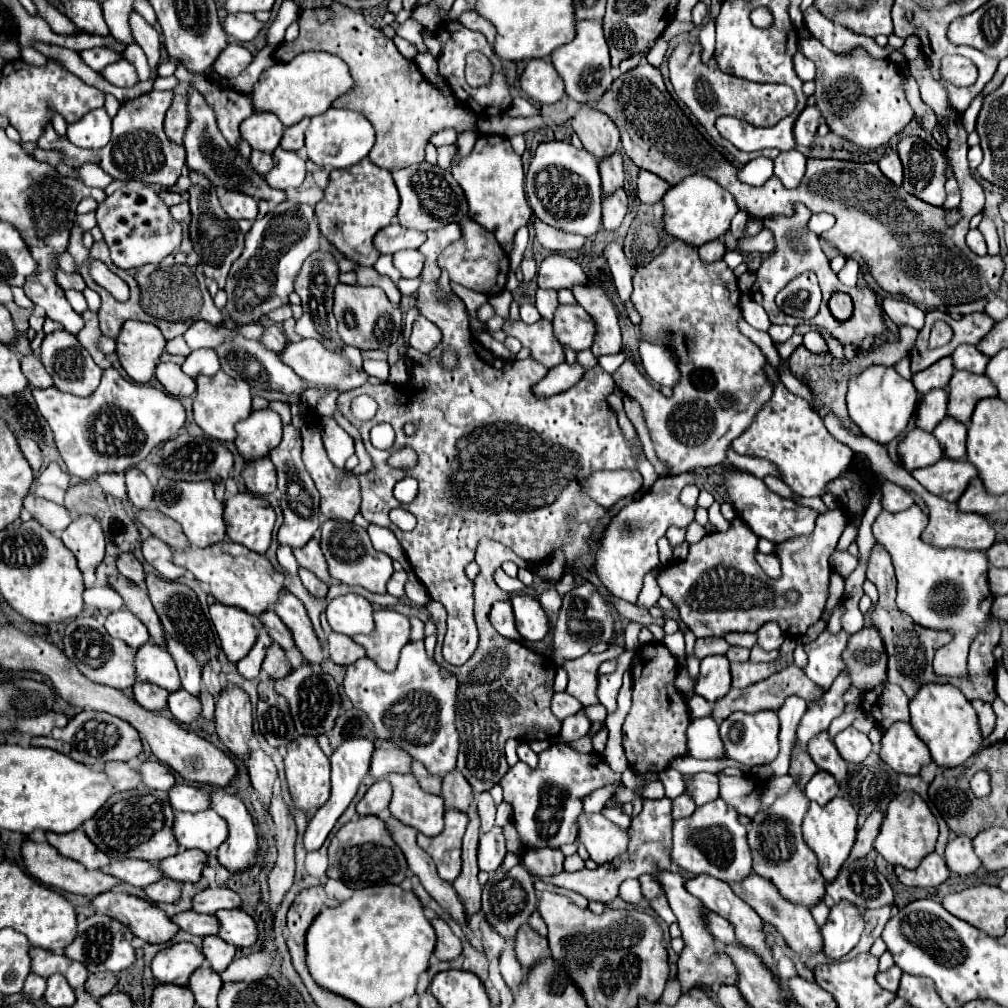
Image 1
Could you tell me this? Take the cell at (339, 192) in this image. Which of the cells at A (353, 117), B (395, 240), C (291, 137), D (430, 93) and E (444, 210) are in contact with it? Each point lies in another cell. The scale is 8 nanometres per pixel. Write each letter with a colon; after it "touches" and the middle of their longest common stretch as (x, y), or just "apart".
A: touches (349, 166)
B: touches (374, 237)
C: apart
D: touches (378, 165)
E: touches (397, 193)

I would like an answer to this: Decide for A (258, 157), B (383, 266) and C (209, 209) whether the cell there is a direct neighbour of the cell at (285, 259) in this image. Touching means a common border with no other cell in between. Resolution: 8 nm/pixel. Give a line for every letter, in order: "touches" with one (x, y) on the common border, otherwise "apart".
A: apart
B: apart
C: touches (234, 261)

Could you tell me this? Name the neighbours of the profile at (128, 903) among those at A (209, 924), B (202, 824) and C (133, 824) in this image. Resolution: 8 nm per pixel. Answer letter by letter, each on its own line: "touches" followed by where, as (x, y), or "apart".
A: touches (175, 923)
B: apart
C: apart

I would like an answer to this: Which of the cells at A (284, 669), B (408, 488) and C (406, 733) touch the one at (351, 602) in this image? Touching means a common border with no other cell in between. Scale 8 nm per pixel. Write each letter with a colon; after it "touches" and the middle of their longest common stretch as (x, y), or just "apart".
A: apart
B: apart
C: apart

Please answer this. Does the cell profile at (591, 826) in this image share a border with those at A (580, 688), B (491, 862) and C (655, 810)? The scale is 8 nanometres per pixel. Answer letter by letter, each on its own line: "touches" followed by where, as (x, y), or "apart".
A: apart
B: apart
C: touches (618, 853)

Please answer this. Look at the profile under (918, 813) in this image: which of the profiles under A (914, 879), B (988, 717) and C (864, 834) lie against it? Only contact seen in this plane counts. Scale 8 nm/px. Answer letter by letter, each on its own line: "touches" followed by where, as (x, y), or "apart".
A: touches (918, 863)
B: apart
C: touches (879, 828)

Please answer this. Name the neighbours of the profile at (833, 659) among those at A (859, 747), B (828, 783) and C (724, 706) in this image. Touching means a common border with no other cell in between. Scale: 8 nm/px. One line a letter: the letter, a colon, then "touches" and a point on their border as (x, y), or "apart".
A: apart
B: apart
C: touches (810, 681)

